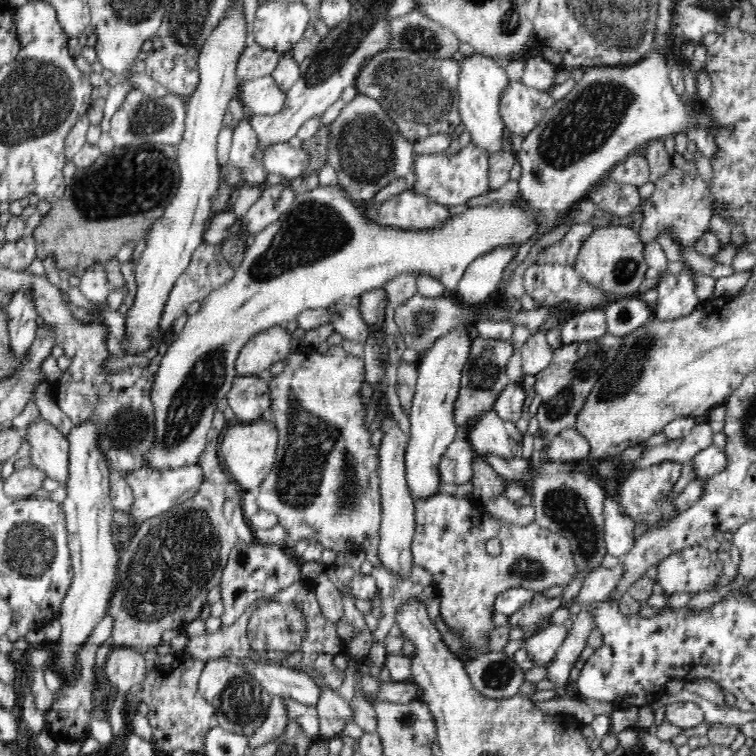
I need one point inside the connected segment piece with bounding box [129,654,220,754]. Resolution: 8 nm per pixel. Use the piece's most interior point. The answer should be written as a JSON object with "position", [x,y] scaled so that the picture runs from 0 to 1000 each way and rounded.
{"position":[237,947]}

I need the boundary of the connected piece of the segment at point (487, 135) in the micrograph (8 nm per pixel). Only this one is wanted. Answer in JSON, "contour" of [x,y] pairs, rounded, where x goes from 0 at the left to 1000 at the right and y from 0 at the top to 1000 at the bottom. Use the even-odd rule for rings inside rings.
{"contour":[[[622,74],[608,85],[604,122],[610,161],[622,176],[623,188],[630,194],[638,194],[648,201],[648,205],[665,198],[668,167],[659,151],[659,135],[672,114],[673,104],[669,93],[659,87],[648,75]]]}

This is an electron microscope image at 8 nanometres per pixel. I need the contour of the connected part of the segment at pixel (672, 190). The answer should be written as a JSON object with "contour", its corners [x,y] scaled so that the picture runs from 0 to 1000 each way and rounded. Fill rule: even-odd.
{"contour":[[[893,222],[885,225],[884,230],[865,241],[868,249],[862,259],[851,263],[847,272],[852,282],[852,296],[844,306],[848,319],[852,321],[865,319],[869,310],[885,308],[890,317],[899,319],[902,325],[918,327],[918,323],[934,310],[939,302],[939,291],[943,287],[939,269],[939,250],[934,247],[931,237],[923,226],[905,228]]]}

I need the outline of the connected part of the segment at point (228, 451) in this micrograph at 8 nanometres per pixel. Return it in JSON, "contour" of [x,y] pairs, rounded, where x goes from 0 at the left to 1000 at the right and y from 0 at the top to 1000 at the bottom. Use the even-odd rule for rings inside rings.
{"contour":[[[344,553],[341,557],[329,558],[327,563],[302,563],[291,578],[290,603],[295,616],[323,649],[339,649],[364,612],[369,579],[362,560]]]}

